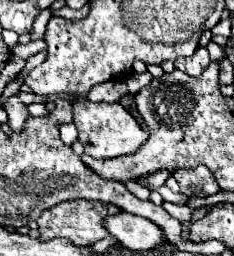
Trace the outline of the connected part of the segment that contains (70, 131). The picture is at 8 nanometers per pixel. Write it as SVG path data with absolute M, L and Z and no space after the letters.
M64 123L60 126L60 138L64 143L72 143L77 139L78 132L74 123Z

